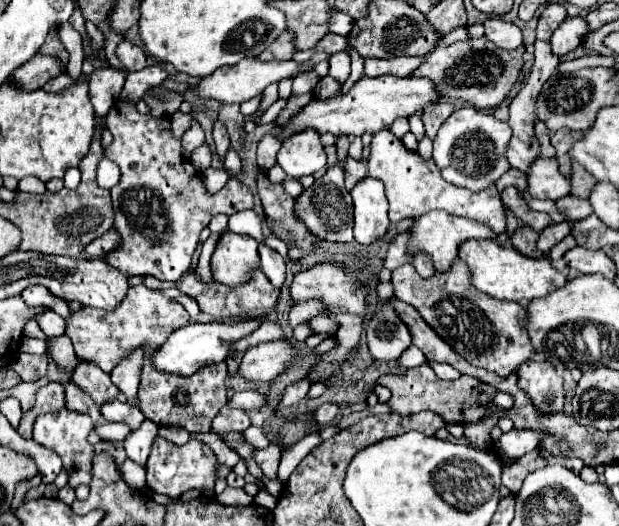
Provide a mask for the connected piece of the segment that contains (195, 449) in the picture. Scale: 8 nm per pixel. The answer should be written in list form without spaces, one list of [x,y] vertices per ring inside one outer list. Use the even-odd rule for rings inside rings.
[[[157,437],[153,441],[153,449],[149,455],[149,461],[145,465],[147,469],[147,485],[149,489],[153,489],[155,493],[163,493],[169,495],[173,499],[181,497],[185,491],[189,489],[199,489],[209,491],[209,497],[213,497],[213,485],[215,485],[215,467],[217,467],[217,457],[215,453],[209,449],[209,445],[191,439],[187,447],[183,447],[183,451],[179,451],[173,443],[165,441],[163,437]]]

